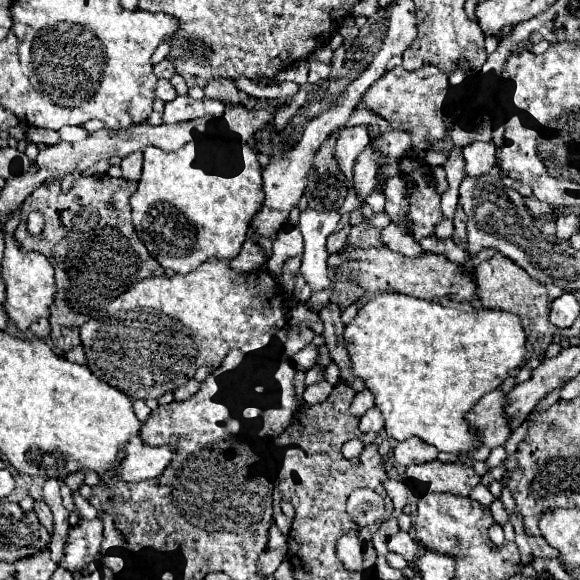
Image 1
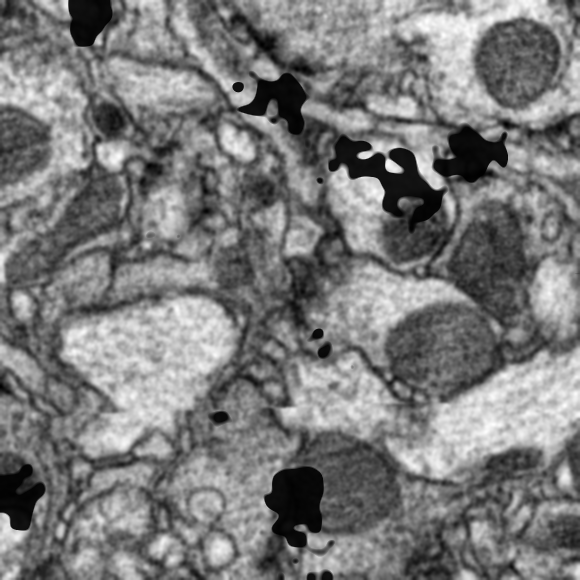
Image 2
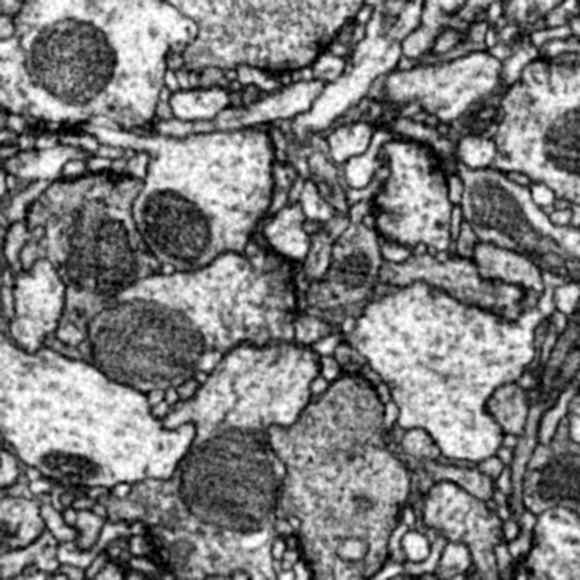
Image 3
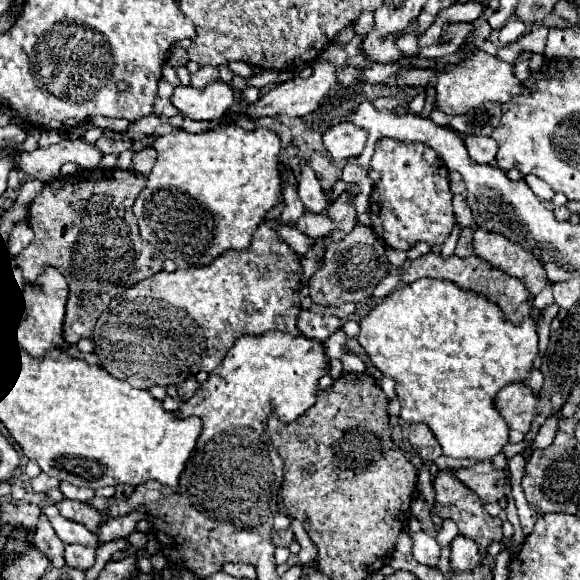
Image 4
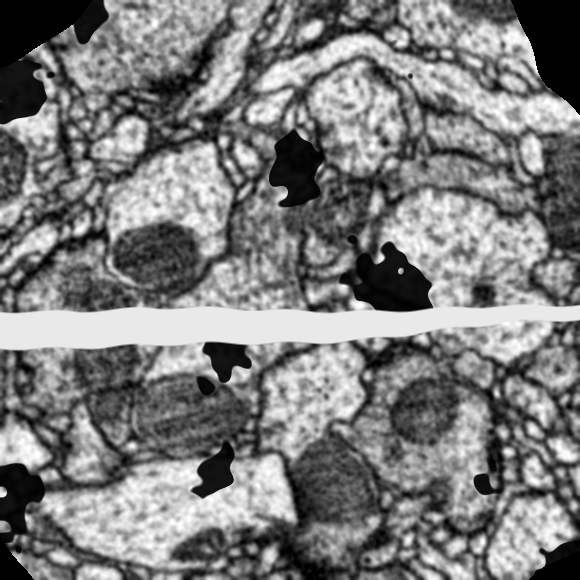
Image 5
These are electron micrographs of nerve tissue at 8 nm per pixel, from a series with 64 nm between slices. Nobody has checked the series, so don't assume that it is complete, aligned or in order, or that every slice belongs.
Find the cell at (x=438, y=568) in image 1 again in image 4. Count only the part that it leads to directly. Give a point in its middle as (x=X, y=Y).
(x=464, y=554)

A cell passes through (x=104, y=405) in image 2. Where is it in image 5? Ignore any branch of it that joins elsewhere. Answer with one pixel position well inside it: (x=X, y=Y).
(x=557, y=276)

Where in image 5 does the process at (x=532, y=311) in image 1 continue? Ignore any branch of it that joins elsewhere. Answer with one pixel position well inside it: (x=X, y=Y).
(x=450, y=132)

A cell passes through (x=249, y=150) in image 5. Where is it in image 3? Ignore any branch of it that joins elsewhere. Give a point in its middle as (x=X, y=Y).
(x=314, y=209)

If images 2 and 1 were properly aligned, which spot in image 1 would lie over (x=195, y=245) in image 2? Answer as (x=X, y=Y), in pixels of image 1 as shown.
(x=393, y=245)

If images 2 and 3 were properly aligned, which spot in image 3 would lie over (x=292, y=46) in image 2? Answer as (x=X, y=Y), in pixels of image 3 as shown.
(x=296, y=46)

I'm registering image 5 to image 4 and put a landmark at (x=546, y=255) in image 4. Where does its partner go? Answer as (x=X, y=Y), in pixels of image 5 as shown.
(x=496, y=132)

